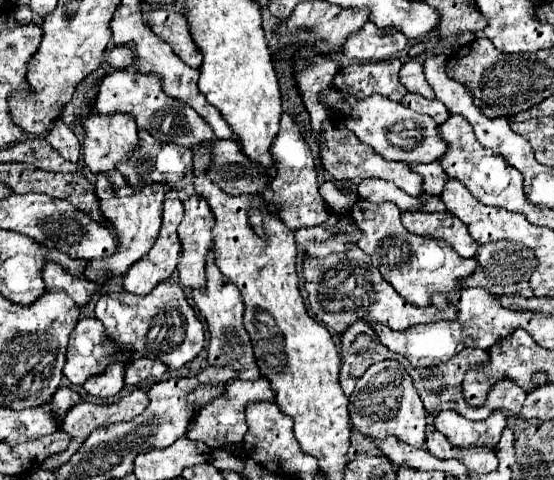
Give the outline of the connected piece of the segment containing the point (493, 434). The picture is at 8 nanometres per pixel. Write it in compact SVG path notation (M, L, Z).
M440 411L434 427L456 447L490 447L494 449L506 427L506 417L494 411L486 421L468 421L456 411Z

